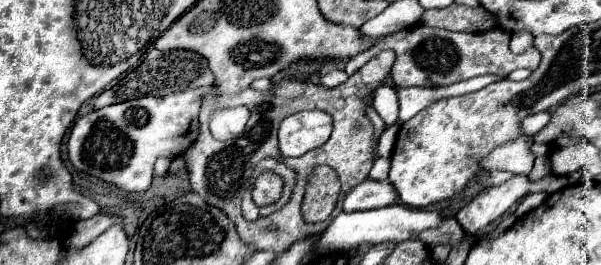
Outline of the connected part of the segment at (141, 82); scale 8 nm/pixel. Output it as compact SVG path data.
M150 49L144 57L144 61L132 69L130 73L126 73L116 85L112 85L112 89L106 89L104 93L98 95L96 99L96 107L104 107L110 103L122 103L124 99L138 99L144 95L156 95L156 97L164 97L168 93L176 93L176 91L186 91L186 89L196 89L196 87L208 87L214 83L214 75L208 69L206 61L192 51L158 51L158 49Z

